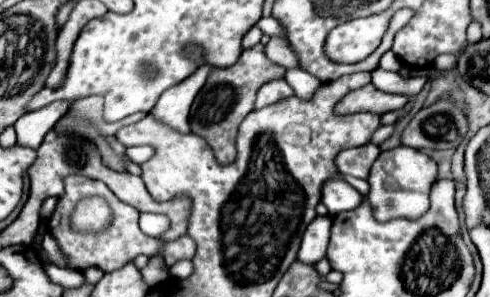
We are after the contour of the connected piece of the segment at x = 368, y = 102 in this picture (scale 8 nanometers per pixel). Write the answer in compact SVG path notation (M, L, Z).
M367 84L355 92L349 92L337 106L337 114L355 114L355 112L391 112L401 110L407 104L407 96L401 94L385 94L377 90L373 84Z

